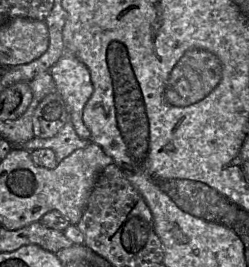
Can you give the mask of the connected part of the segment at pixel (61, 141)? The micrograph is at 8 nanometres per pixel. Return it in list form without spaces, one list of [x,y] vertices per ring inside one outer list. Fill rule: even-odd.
[[[68,114],[65,125],[56,135],[49,138],[35,136],[21,147],[30,152],[35,149],[50,148],[54,151],[56,160],[60,162],[73,151],[89,145],[90,142],[90,139],[87,140],[78,136],[72,124],[71,117]]]

